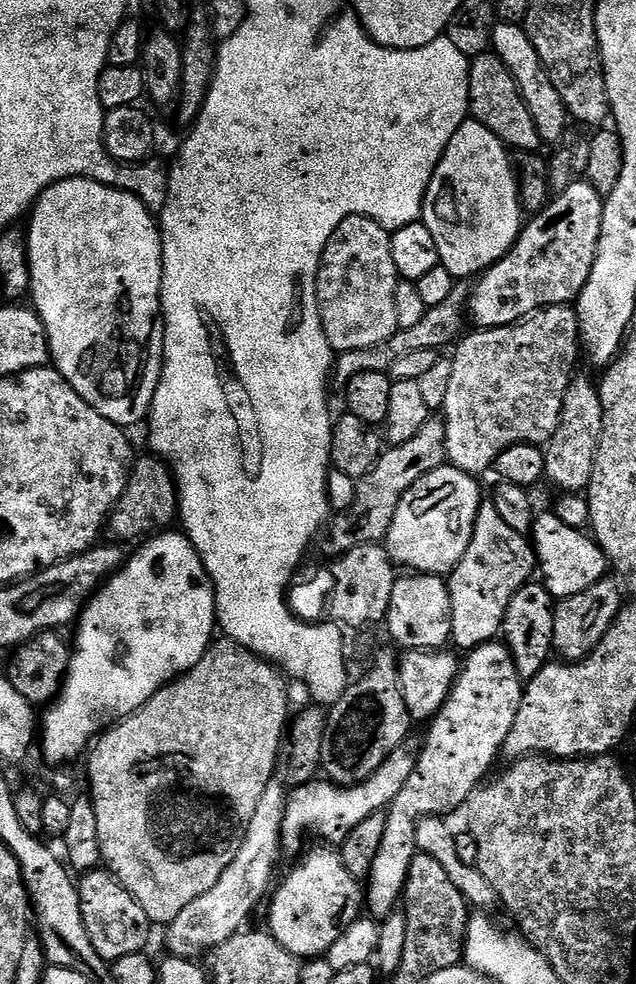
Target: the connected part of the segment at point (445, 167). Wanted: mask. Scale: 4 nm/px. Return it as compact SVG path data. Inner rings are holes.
M467 119L450 138L424 195L422 222L438 246L440 264L457 278L479 277L497 264L514 247L522 227L520 188L516 184L516 170L509 149L486 126L477 120Z

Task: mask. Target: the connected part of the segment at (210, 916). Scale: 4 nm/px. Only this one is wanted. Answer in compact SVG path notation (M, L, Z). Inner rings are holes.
M273 782L266 786L262 802L258 802L258 810L254 810L254 818L250 818L242 850L238 850L238 858L230 862L226 874L222 874L222 878L214 882L214 887L202 894L202 898L194 898L194 902L190 902L190 906L186 906L186 910L182 910L182 914L178 914L178 918L167 925L168 948L173 957L195 961L200 958L196 956L203 952L211 953L222 946L222 942L235 936L247 925L244 923L247 922L248 915L259 906L264 895L264 899L269 895L273 887L272 875L276 872L276 863L282 857L280 827L284 817L286 788L281 784Z

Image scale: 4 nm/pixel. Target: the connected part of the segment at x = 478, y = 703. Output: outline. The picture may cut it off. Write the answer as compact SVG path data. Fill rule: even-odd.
M483 644L471 649L467 656L468 661L463 661L448 701L427 725L428 737L423 737L414 774L406 778L406 786L402 786L387 809L386 835L382 837L382 846L378 846L378 855L366 881L366 908L373 917L385 918L397 911L401 903L410 862L418 855L416 823L425 816L444 818L455 808L463 809L481 781L493 771L492 763L496 755L501 755L514 726L525 685L508 645Z

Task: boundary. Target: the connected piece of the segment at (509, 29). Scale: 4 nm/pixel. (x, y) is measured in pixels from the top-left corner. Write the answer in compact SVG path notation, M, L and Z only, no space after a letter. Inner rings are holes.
M497 23L492 35L491 51L496 53L502 62L506 62L506 70L514 74L514 82L518 82L518 90L530 110L530 118L534 118L534 126L538 126L538 134L545 145L556 146L561 143L564 131L570 125L570 117L562 102L562 94L554 90L554 82L544 73L542 62L538 58L538 50L534 50L534 42L526 34L524 27L518 24Z

